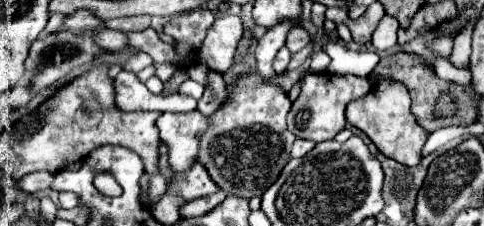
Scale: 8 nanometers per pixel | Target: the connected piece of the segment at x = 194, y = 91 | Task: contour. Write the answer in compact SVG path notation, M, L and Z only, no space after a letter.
M187 79L180 85L179 93L190 95L191 97L195 97L196 100L199 100L204 93L204 87L197 83L197 81L193 81L193 79Z

